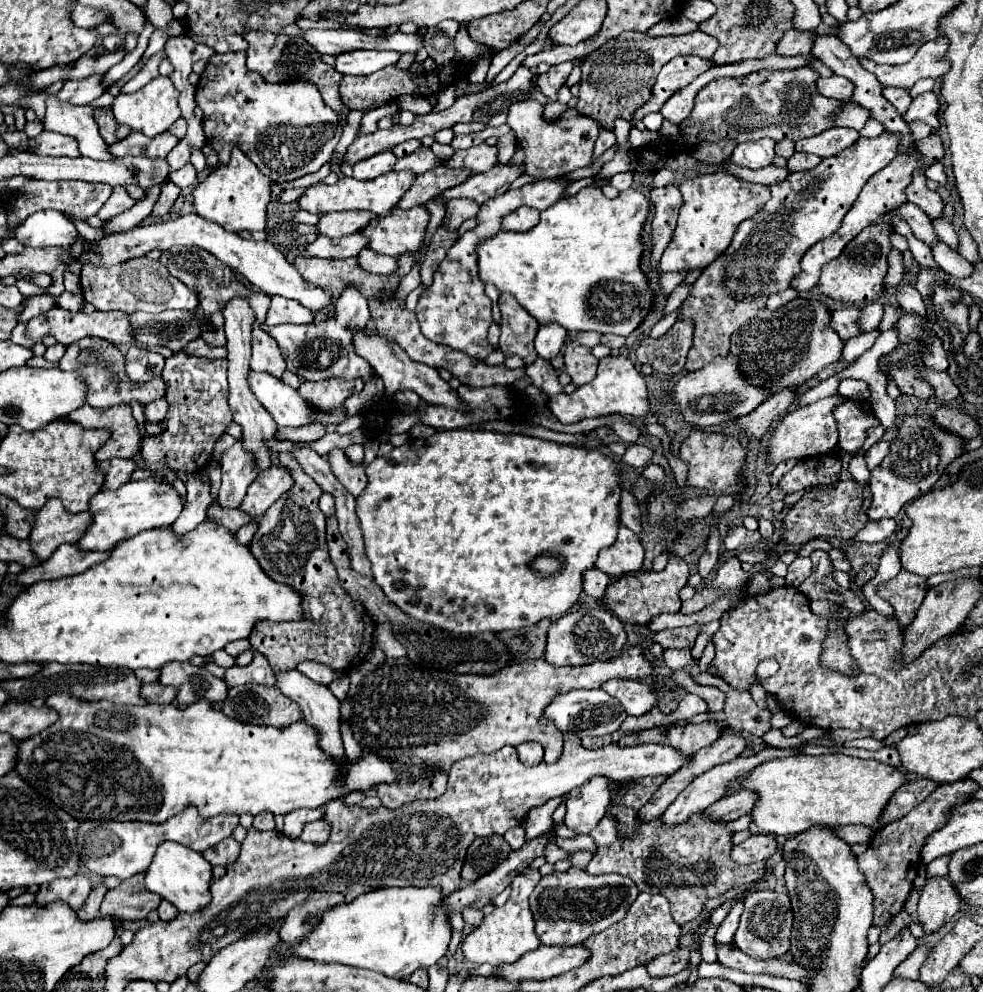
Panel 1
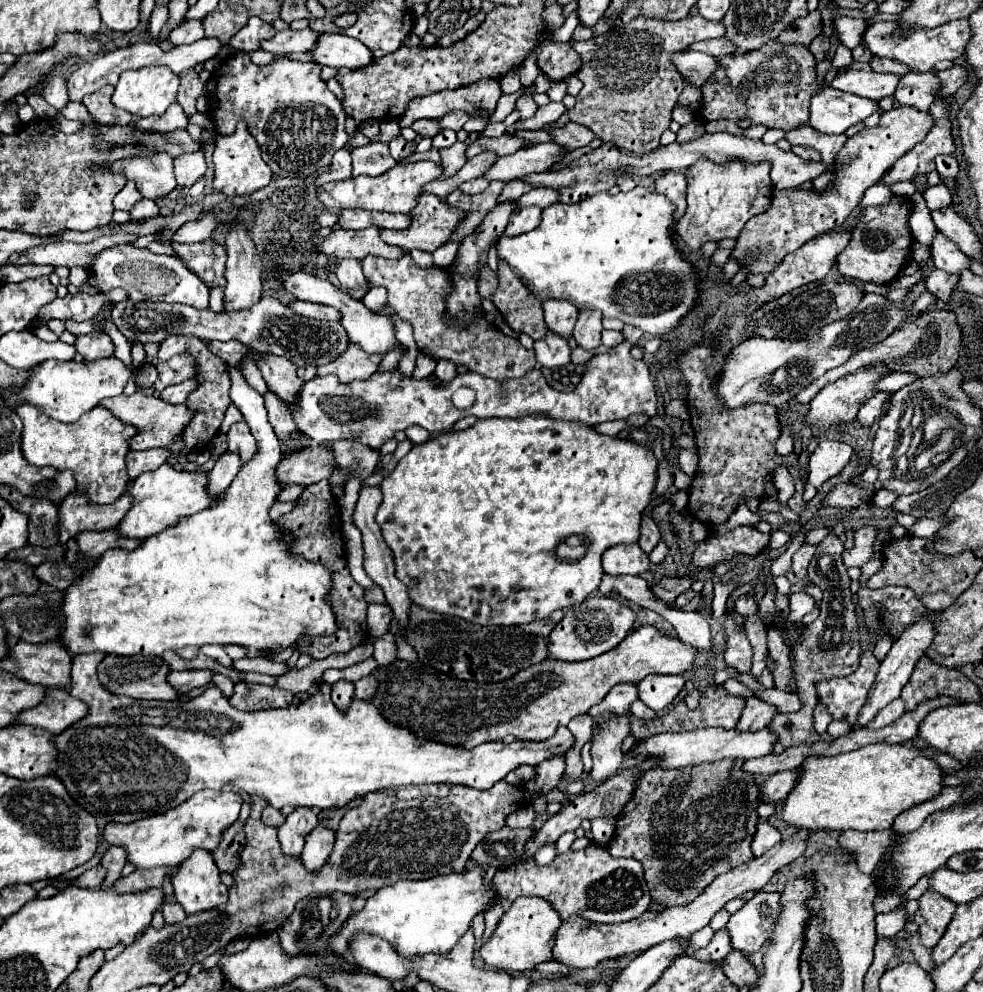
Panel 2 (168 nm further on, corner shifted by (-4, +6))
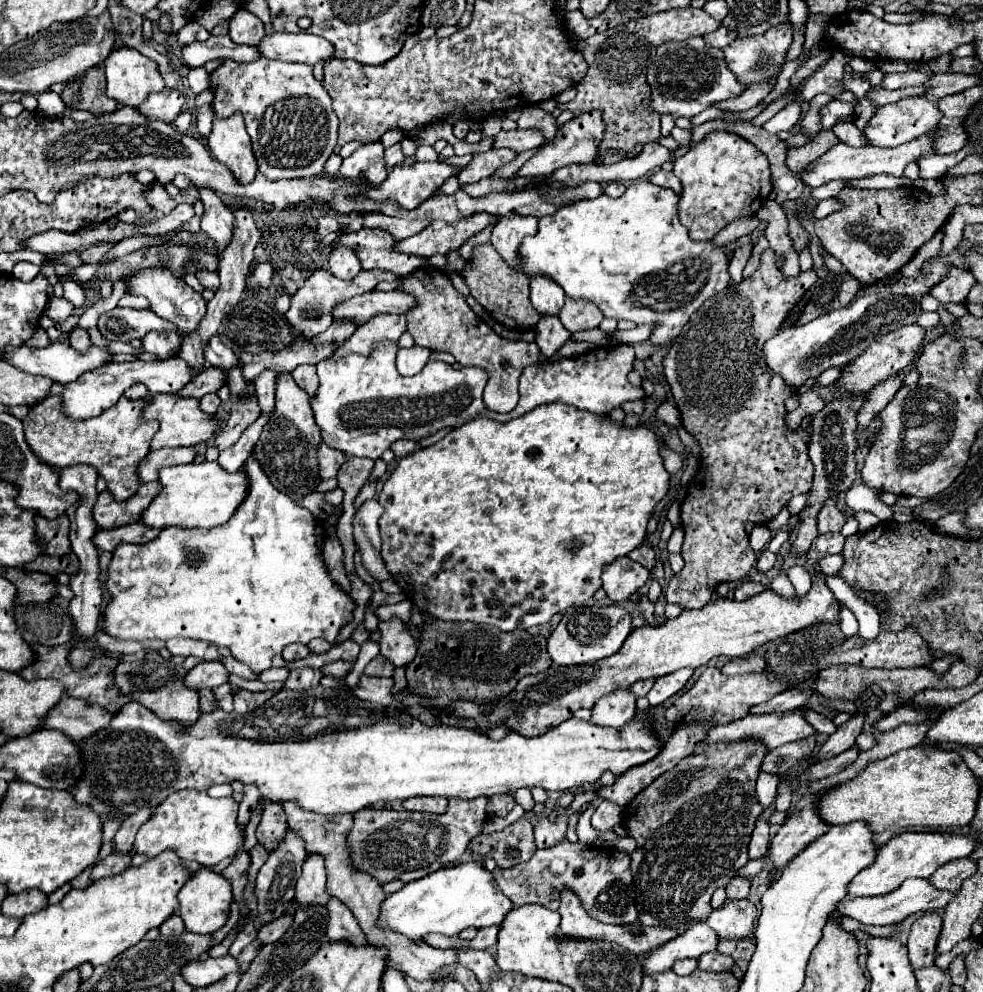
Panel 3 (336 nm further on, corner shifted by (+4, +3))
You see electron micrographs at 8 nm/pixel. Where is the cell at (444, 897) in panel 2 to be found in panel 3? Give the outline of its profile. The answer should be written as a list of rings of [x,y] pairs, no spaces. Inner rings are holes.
[[[465,862],[459,866],[449,866],[433,872],[431,876],[425,876],[417,882],[409,882],[403,886],[403,890],[387,896],[387,900],[381,906],[381,916],[377,926],[389,928],[393,932],[401,932],[411,940],[421,940],[425,934],[445,934],[445,936],[457,936],[461,930],[473,926],[473,928],[485,928],[485,926],[501,926],[507,912],[513,908],[513,902],[499,890],[497,882],[493,880],[493,874],[483,866],[483,862]]]

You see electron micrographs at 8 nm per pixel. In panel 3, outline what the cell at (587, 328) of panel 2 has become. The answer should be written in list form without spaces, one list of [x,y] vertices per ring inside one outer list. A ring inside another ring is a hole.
[[[567,298],[561,308],[559,320],[563,322],[563,326],[569,332],[577,332],[577,330],[597,328],[599,322],[603,320],[603,314],[595,304],[589,304],[585,300],[569,300]]]

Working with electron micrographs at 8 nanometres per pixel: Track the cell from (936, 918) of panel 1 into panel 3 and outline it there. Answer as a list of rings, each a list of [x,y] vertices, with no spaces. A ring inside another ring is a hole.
[[[925,914],[923,918],[915,920],[909,934],[909,960],[913,968],[933,966],[935,948],[941,932],[941,916],[939,914]]]

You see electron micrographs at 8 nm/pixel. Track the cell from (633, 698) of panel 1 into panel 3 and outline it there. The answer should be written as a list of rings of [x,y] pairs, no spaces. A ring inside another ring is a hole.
[[[683,668],[683,670],[677,670],[673,674],[669,674],[669,676],[657,678],[653,690],[647,694],[649,704],[651,706],[663,704],[667,698],[671,698],[673,694],[677,694],[687,684],[687,680],[691,678],[691,674],[693,674],[693,668]]]

